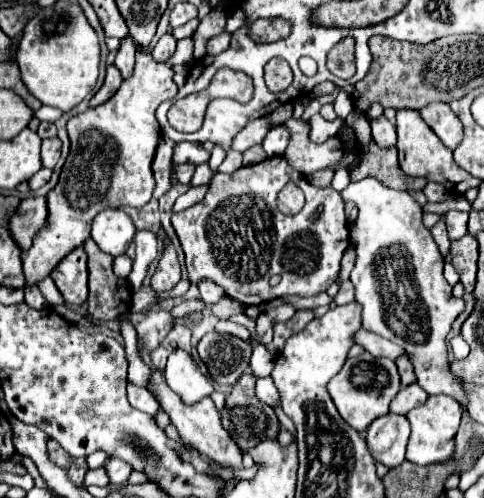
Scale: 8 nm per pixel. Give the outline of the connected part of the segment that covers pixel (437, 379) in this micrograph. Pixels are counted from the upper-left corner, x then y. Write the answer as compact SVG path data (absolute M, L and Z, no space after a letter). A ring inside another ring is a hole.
M372 176L350 182L340 194L360 210L356 228L352 230L356 264L350 280L356 290L356 300L362 304L362 328L402 346L412 358L418 384L428 394L452 394L464 408L466 398L460 378L450 372L446 358L446 334L462 314L464 300L452 296L452 286L442 276L444 260L430 230L422 224L420 204L408 192L392 190ZM404 250L408 252L406 266Z

